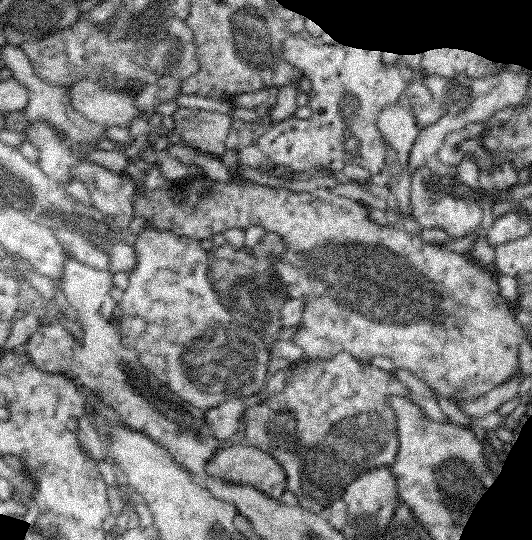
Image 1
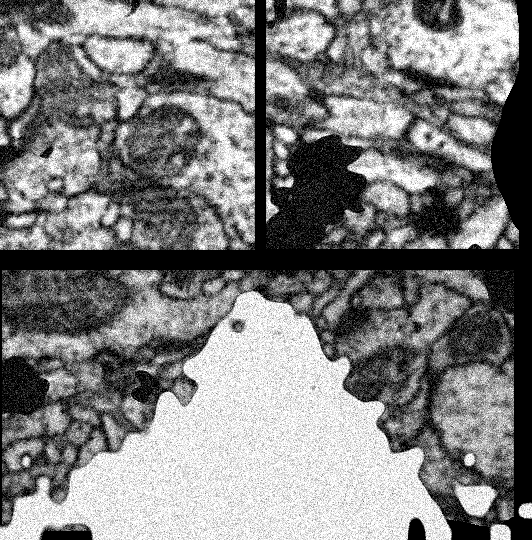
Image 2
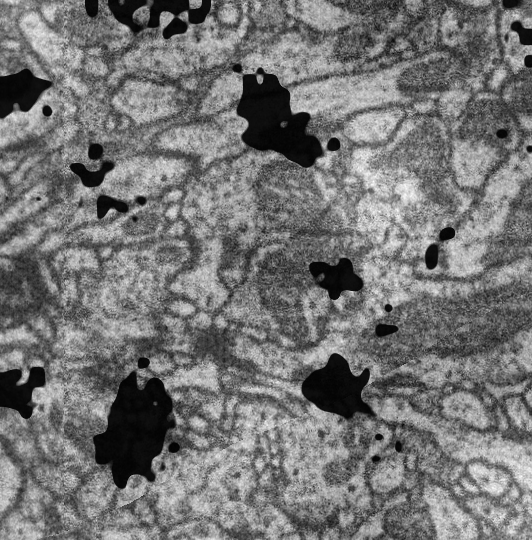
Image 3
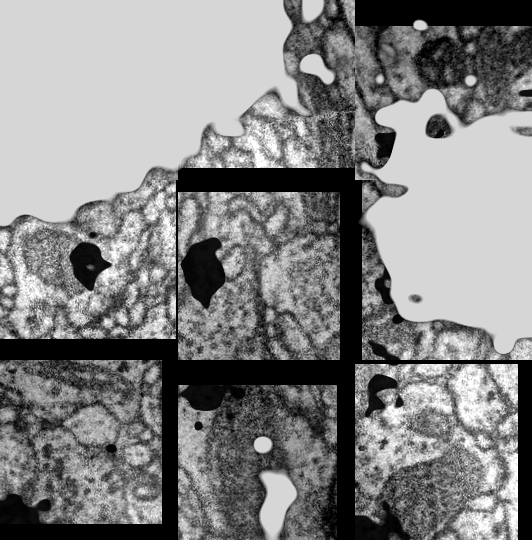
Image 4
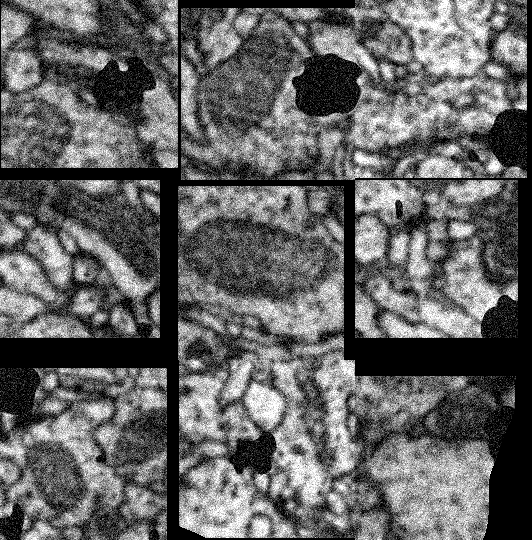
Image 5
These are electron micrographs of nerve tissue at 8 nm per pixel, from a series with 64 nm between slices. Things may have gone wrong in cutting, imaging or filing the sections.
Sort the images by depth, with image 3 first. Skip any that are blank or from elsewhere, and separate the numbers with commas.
3, 2, 1, 5, 4

